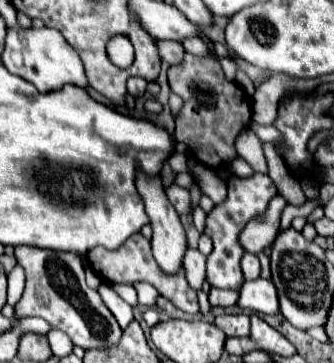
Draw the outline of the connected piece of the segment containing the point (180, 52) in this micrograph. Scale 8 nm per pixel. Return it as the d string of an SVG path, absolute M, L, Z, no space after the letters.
M160 41L158 51L160 51L162 61L166 61L170 65L180 65L180 61L184 61L184 53L186 53L184 45L180 41Z

